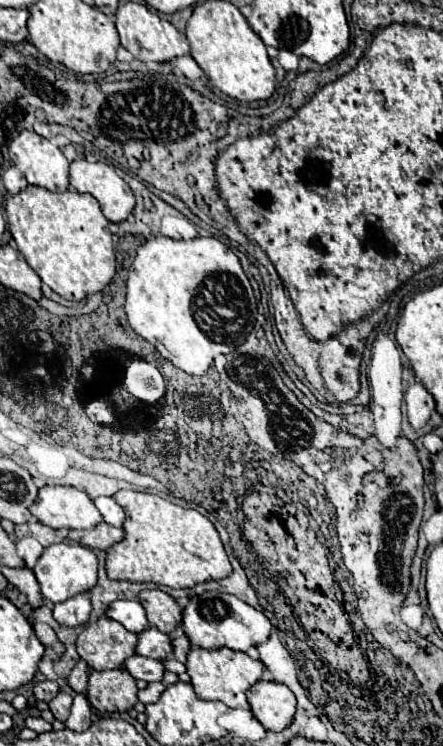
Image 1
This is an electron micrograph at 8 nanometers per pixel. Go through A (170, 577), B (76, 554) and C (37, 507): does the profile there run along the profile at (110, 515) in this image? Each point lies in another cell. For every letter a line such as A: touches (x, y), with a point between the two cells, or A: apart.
A: touches (122, 509)
B: apart
C: touches (97, 509)

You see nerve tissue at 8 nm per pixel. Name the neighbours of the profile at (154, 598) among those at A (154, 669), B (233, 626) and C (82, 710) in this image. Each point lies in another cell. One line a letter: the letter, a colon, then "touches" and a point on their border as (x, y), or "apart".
A: apart
B: touches (181, 617)
C: apart

